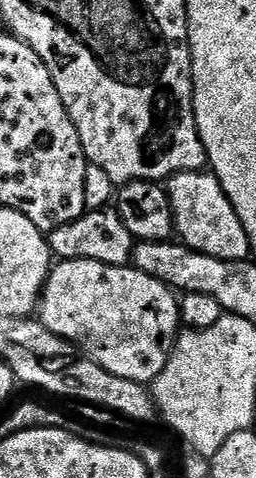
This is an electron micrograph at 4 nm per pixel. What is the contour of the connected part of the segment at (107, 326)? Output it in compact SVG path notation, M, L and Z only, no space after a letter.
M68 258L47 275L37 307L50 334L83 349L99 366L129 382L154 383L181 333L179 298L167 283L137 269Z

